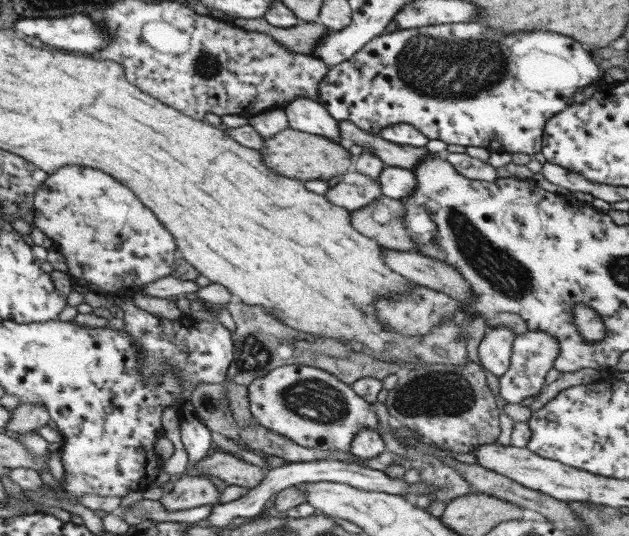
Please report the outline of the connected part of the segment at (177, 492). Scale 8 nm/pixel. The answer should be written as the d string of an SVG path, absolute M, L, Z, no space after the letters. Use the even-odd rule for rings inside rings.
M182 475L175 481L169 494L163 494L160 504L168 511L180 511L202 507L202 505L220 504L220 492L206 476Z

